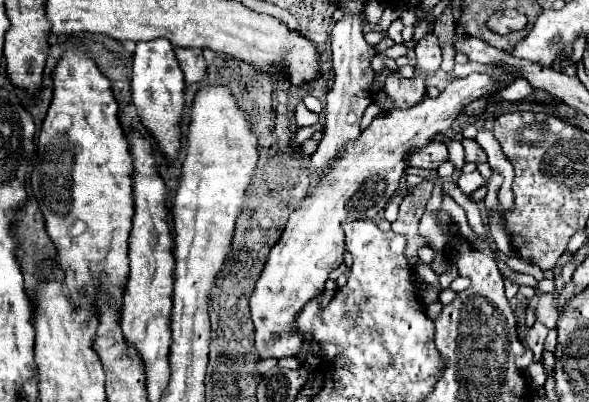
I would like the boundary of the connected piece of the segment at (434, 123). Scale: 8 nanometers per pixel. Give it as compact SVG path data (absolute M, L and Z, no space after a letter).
M487 72L457 78L437 98L425 96L423 102L407 110L377 114L355 142L347 142L343 156L327 168L327 174L303 200L301 208L289 216L289 222L279 242L271 248L261 278L257 280L249 298L259 358L283 358L299 354L303 336L299 338L293 318L319 290L323 290L329 272L343 262L345 236L341 224L361 218L375 218L399 186L399 178L405 170L405 154L411 148L425 146L437 132L445 132L467 104L493 94L503 86L505 80L495 80Z

